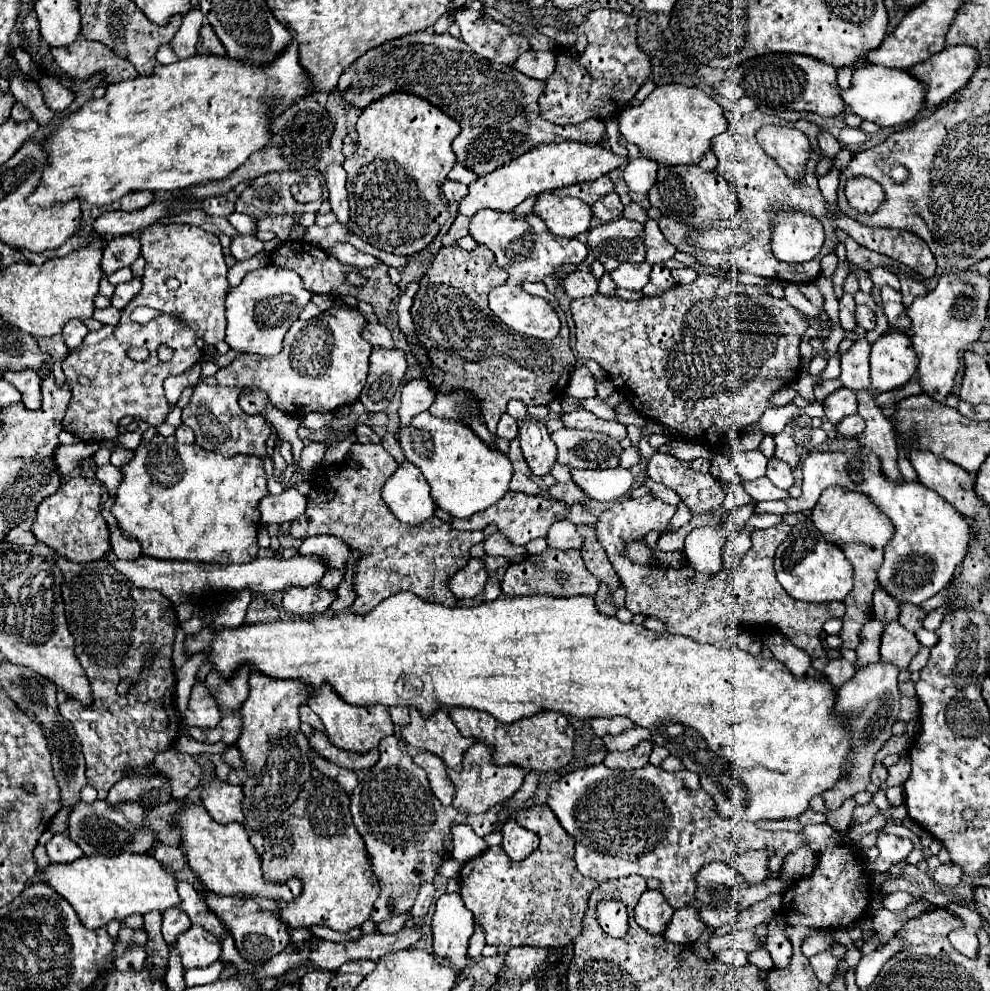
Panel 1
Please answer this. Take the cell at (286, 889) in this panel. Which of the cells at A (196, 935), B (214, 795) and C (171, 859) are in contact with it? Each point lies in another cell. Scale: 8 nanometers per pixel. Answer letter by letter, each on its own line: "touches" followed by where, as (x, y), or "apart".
A: apart
B: touches (218, 821)
C: touches (184, 856)

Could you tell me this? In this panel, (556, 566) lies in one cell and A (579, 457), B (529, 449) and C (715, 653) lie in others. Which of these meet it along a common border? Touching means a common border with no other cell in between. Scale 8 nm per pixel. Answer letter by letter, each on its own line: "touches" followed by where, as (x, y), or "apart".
A: apart
B: apart
C: touches (548, 595)

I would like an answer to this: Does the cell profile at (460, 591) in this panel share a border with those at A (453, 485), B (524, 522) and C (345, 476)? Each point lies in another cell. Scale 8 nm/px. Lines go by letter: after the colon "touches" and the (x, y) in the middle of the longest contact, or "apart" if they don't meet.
A: apart
B: apart
C: touches (451, 577)

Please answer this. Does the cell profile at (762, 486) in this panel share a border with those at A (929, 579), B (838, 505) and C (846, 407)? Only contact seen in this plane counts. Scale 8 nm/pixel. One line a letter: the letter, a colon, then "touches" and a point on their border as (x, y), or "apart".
A: touches (773, 500)
B: apart
C: apart

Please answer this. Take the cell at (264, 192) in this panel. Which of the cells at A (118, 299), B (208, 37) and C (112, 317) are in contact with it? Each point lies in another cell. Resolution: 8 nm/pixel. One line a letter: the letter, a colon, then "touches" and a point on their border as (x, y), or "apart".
A: apart
B: apart
C: apart

